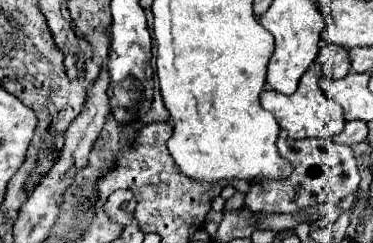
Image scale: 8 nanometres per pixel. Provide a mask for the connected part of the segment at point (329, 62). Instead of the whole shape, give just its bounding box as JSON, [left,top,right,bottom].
[318,46,350,78]

